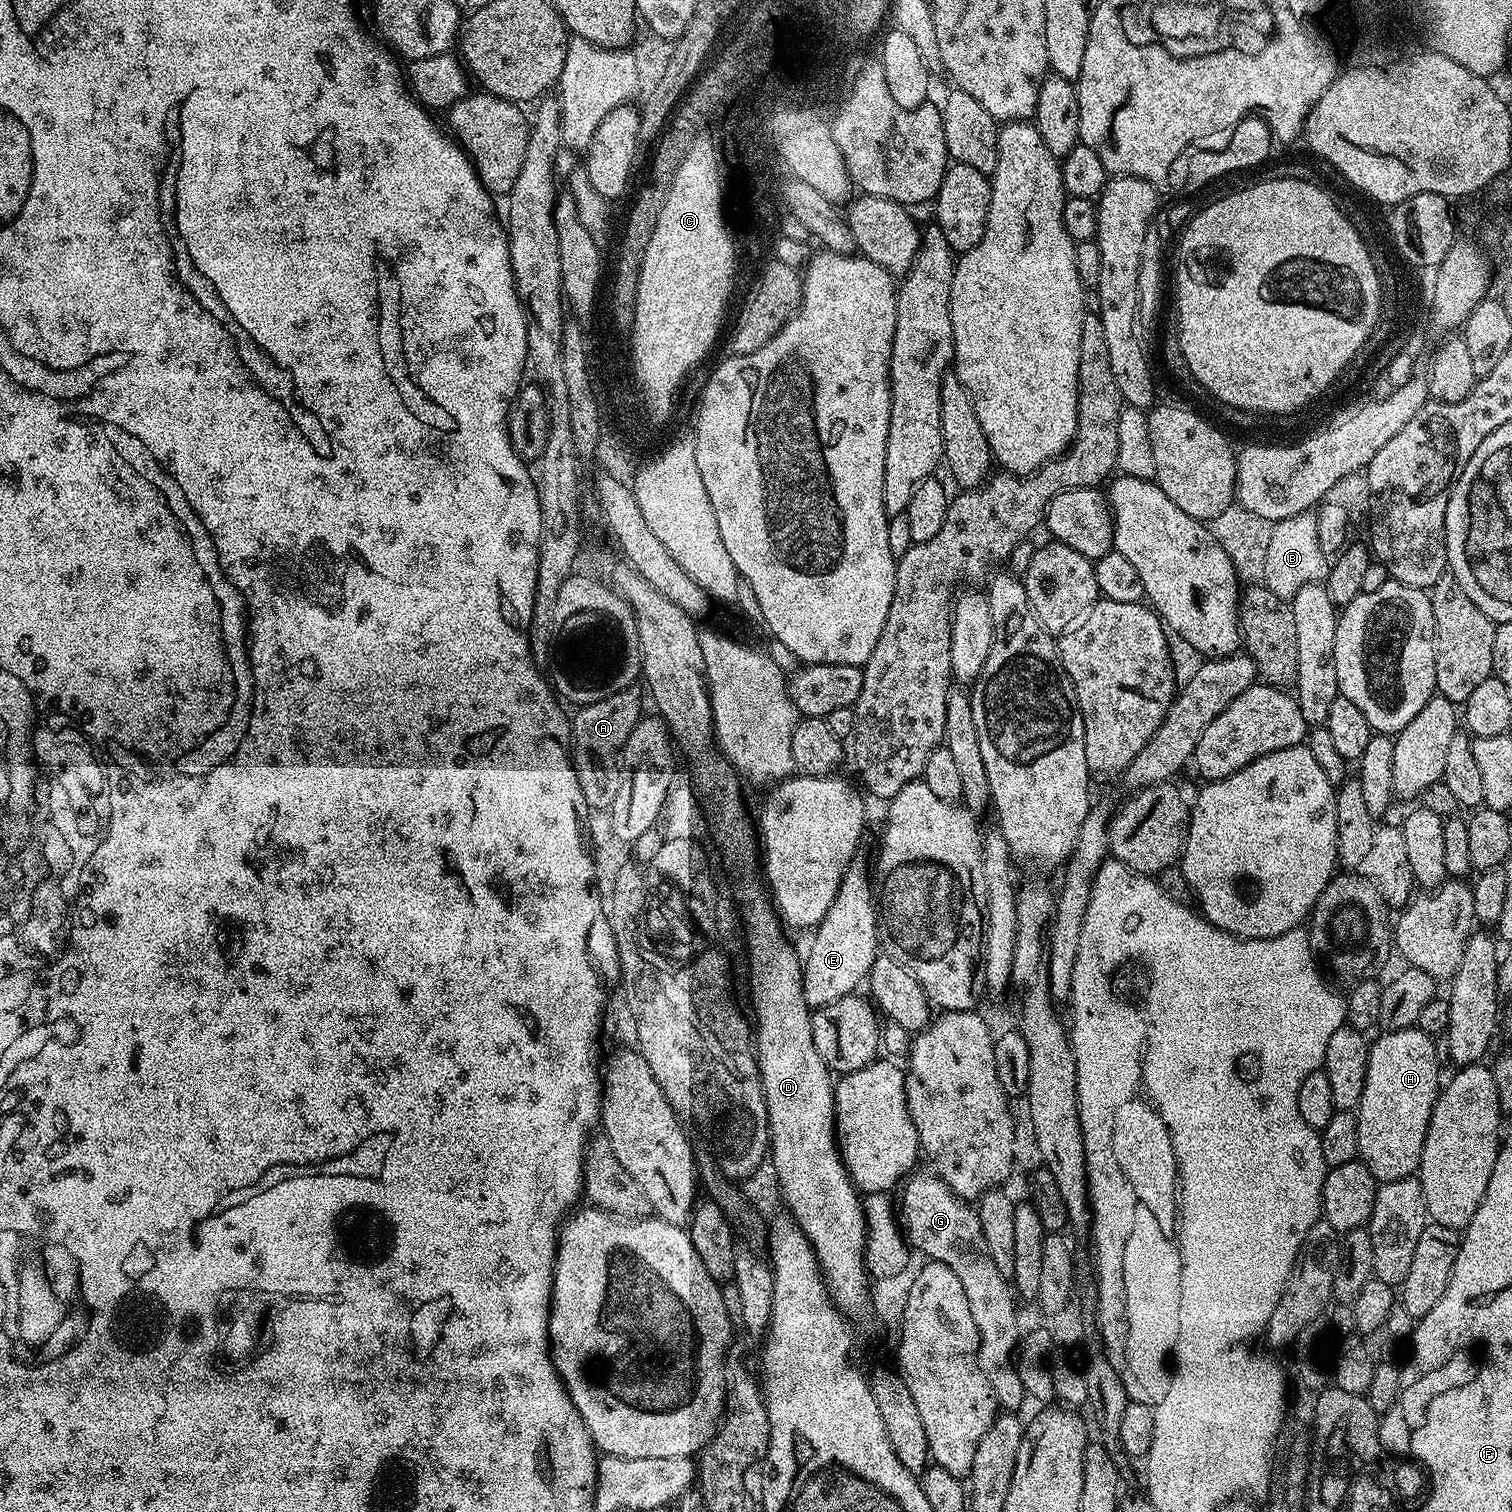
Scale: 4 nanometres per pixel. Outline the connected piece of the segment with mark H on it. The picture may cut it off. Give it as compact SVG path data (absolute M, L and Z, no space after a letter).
M1419 1030L1381 1031L1380 1037L1371 1041L1366 1062L1366 1086L1362 1086L1362 1098L1354 1115L1358 1122L1359 1159L1380 1184L1398 1182L1410 1174L1418 1164L1418 1153L1424 1145L1424 1130L1432 1117L1434 1098L1440 1095L1442 1065L1432 1054L1433 1037Z

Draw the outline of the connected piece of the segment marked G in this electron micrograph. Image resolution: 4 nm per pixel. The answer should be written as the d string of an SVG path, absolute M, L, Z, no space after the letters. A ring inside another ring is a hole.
M913 1171L902 1184L904 1193L900 1196L900 1204L898 1200L898 1220L903 1235L915 1251L917 1248L925 1252L928 1260L942 1262L958 1274L966 1302L970 1302L974 1326L978 1326L980 1331L980 1349L976 1352L978 1366L994 1390L997 1405L1004 1410L1019 1410L1026 1401L1026 1393L1022 1378L1018 1378L1016 1373L1014 1359L1016 1345L1022 1335L1020 1320L1016 1317L1017 1297L1010 1281L998 1274L998 1266L994 1266L994 1258L990 1258L973 1205L955 1196L935 1171L920 1171Z

